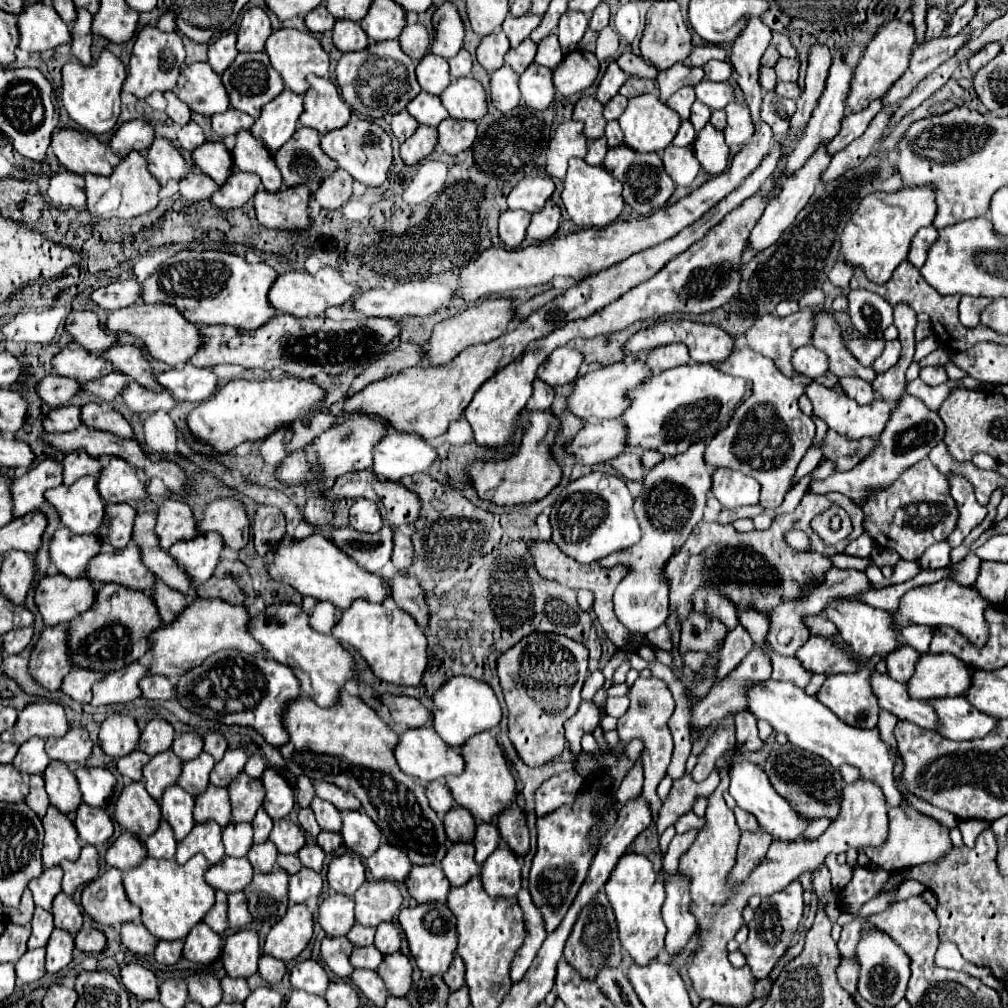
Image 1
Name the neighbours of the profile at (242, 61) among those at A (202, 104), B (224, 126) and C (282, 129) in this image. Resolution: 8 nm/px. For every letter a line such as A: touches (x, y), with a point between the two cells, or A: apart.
A: touches (225, 90)
B: touches (242, 111)
C: touches (268, 102)

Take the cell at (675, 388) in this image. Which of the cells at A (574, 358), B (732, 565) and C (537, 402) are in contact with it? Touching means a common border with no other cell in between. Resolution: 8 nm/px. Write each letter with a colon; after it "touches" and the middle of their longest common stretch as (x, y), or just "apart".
A: apart
B: apart
C: apart

